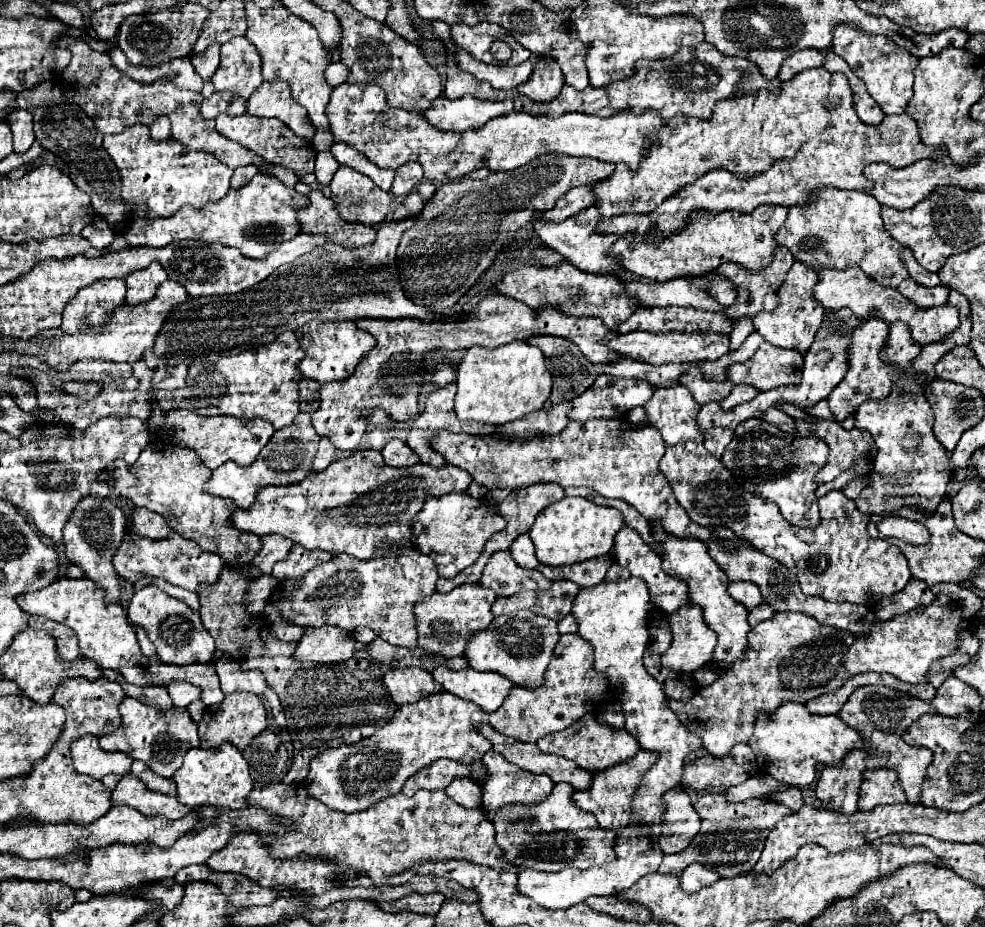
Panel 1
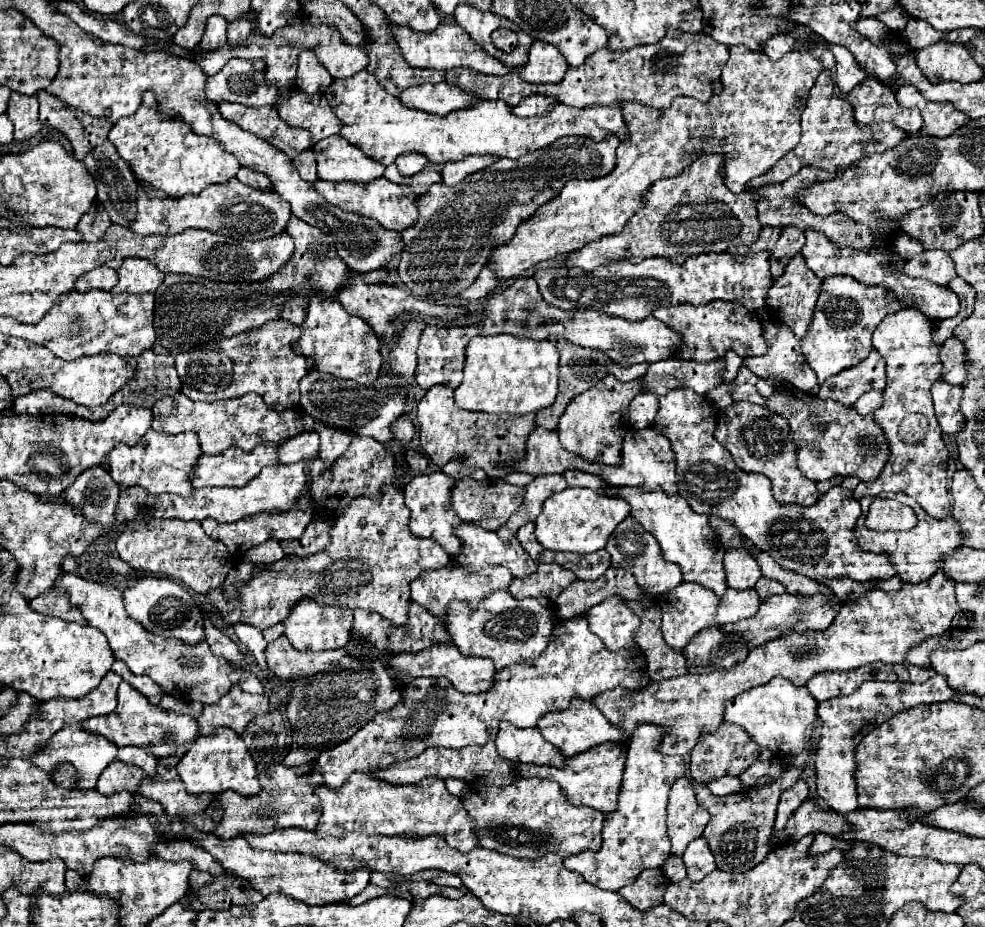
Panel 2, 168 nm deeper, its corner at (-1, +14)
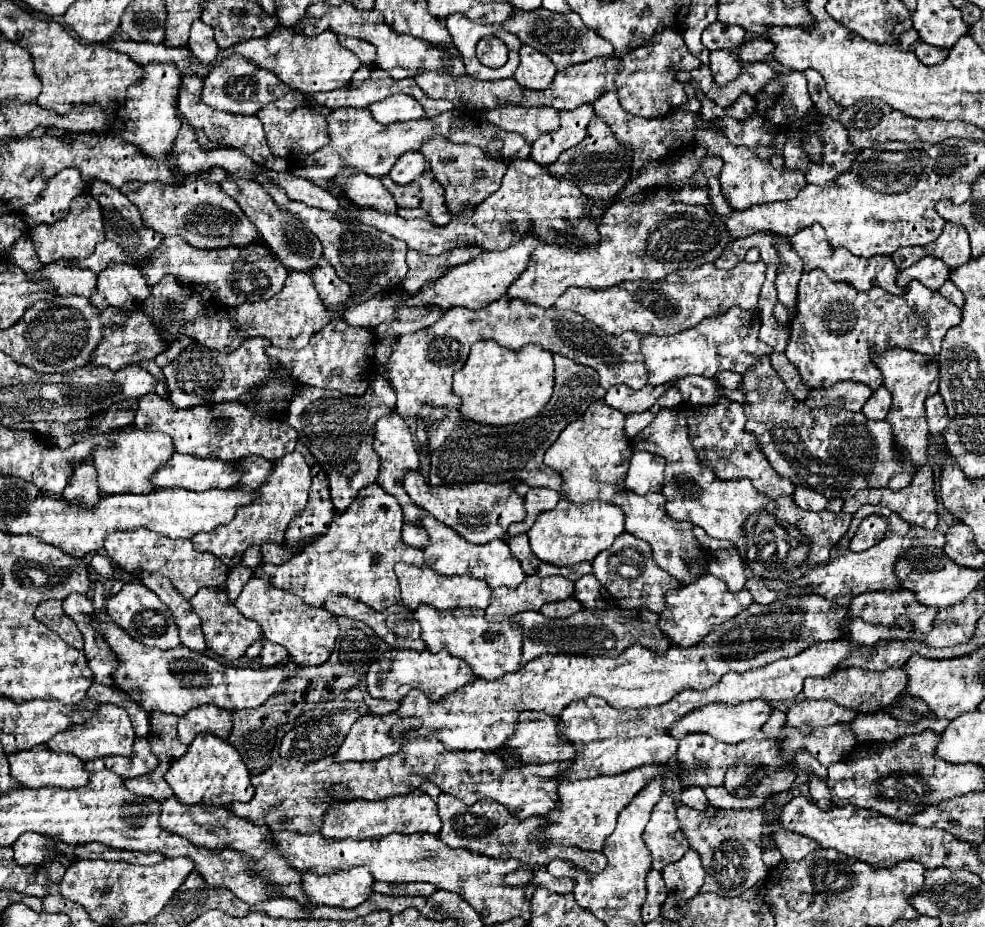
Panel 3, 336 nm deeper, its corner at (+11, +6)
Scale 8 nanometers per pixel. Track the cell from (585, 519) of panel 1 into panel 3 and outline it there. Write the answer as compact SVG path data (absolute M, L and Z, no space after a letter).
M561 499L555 509L543 511L537 517L535 525L531 527L527 535L531 541L533 553L541 561L557 565L557 567L569 567L583 561L593 563L593 559L601 551L609 549L615 537L621 535L623 531L625 531L623 509L619 509L619 505L605 503L605 501L587 501L581 505L575 505L571 501Z

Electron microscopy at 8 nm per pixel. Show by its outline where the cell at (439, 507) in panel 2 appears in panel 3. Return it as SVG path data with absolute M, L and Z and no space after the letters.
M405 525L403 527L403 541L411 547L423 549L423 545L427 545L427 533L423 533L423 529L419 529L417 525Z

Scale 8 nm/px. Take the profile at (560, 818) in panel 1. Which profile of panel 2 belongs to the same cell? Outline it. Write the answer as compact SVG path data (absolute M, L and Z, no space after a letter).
M529 777L507 787L473 785L461 795L461 799L469 815L473 815L479 843L485 849L525 859L537 859L547 853L565 859L587 849L599 851L605 815L597 809L569 803L555 781Z

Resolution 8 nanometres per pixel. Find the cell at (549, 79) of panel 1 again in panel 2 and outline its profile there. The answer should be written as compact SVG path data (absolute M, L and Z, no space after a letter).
M533 41L529 61L521 67L519 75L529 83L559 83L565 77L567 61L557 47L545 41Z

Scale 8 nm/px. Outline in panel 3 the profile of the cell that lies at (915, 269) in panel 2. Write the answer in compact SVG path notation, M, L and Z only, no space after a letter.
M923 257L919 259L915 265L903 269L897 273L897 287L905 287L909 285L913 279L917 279L919 283L923 283L925 287L937 291L947 279L949 279L949 269L947 265L943 265L943 261L939 261L937 257Z

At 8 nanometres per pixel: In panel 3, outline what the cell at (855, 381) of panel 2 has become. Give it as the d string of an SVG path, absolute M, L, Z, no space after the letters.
M839 381L827 389L811 389L805 399L805 405L809 409L833 405L847 411L861 411L869 395L871 391L867 391L865 385L859 385L855 381Z

